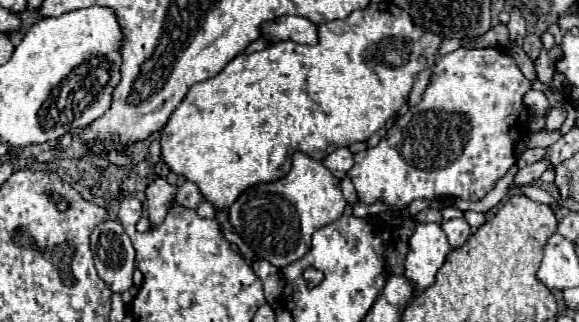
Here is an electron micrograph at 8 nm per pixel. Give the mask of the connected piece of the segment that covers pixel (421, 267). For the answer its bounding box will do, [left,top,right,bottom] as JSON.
[405,223,451,293]

